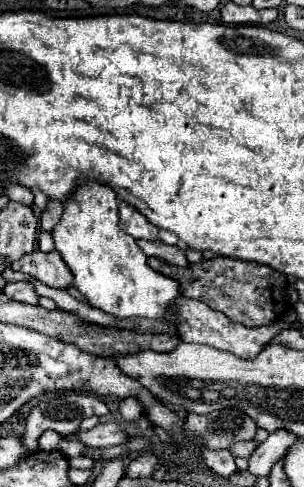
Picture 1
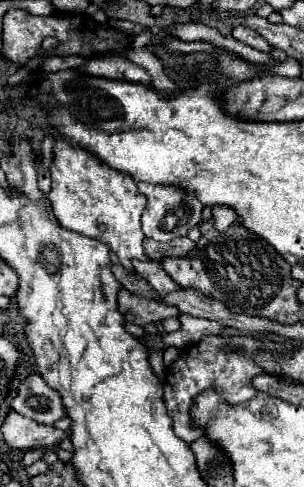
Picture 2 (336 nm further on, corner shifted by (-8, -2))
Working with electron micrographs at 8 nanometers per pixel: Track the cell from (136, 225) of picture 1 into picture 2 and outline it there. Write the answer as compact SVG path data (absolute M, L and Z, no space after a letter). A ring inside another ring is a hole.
M138 182L138 190L148 196L148 206L142 214L142 232L148 238L156 242L170 242L176 236L186 236L194 226L200 224L204 204L200 204L200 200L196 200L196 196L192 196L190 192L184 192L182 188L176 186L146 184L146 182Z

